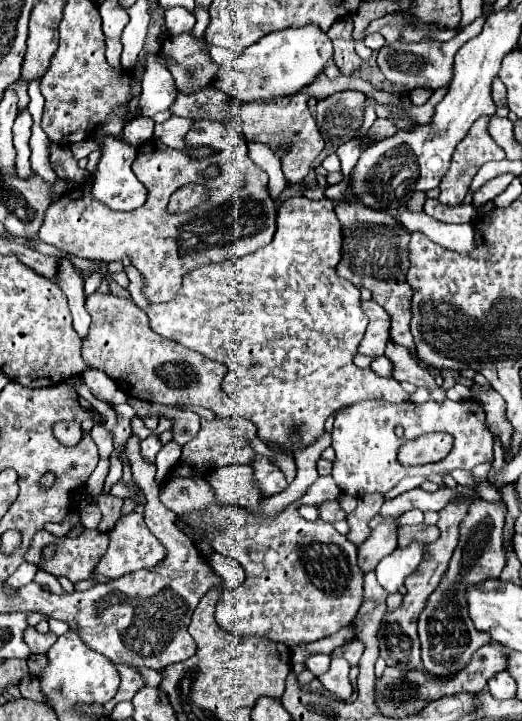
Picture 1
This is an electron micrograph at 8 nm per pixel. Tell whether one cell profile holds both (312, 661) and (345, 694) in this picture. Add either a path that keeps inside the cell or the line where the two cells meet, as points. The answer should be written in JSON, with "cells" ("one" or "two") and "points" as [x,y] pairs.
{"cells":"two","points":[[316,679],[318,677],[321,677],[321,674],[324,674],[329,669],[332,658]]}

